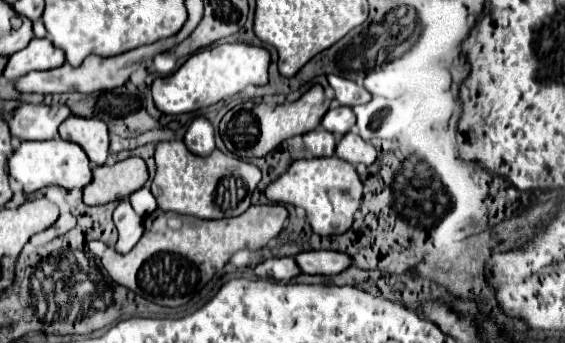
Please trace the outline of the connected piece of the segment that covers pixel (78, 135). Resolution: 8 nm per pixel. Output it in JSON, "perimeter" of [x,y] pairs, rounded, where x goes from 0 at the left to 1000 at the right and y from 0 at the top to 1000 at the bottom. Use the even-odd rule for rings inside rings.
{"perimeter":[[[124,335],[106,364],[106,399],[138,417],[166,481],[184,481],[191,464],[191,370],[177,347]]]}

